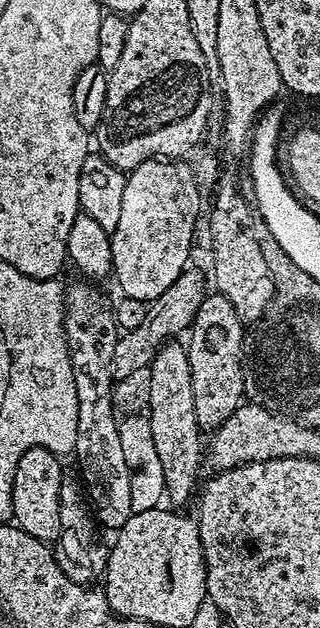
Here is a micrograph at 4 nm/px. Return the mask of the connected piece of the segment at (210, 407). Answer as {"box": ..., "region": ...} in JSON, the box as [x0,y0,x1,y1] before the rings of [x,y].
{"box":[186,293,245,429],"region":[[[208,293],[205,301],[201,301],[201,309],[197,309],[197,317],[191,323],[189,328],[189,336],[191,340],[186,340],[187,356],[189,357],[189,365],[191,366],[191,376],[193,377],[193,397],[195,398],[195,408],[197,409],[197,425],[200,429],[216,429],[219,428],[233,412],[239,408],[245,399],[245,380],[242,375],[241,360],[239,360],[239,342],[245,336],[245,324],[243,320],[237,317],[237,309],[233,309],[233,305],[229,303],[227,298],[218,293]]]}

